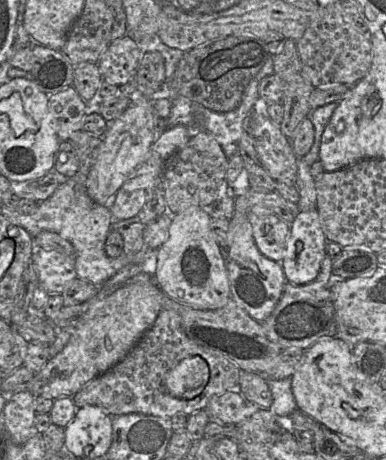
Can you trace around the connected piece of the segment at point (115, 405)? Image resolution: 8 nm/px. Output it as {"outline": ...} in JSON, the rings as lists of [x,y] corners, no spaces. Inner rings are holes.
{"outline":[[[162,308],[153,326],[126,357],[109,371],[84,385],[73,395],[72,401],[76,408],[87,405],[98,406],[111,417],[132,413],[163,418],[171,418],[177,413],[191,415],[204,410],[213,396],[238,390],[240,373],[241,370],[232,361],[211,353],[192,341],[184,331],[178,313]],[[193,356],[200,356],[207,362],[210,370],[209,381],[196,398],[190,400],[175,398],[166,390],[166,376],[182,360]]]}

